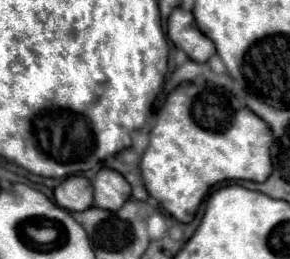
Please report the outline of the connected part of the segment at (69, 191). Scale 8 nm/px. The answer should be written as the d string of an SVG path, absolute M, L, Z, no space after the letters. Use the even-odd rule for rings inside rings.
M81 175L67 177L61 185L55 187L55 201L59 207L63 207L67 211L89 209L93 205L91 181Z

